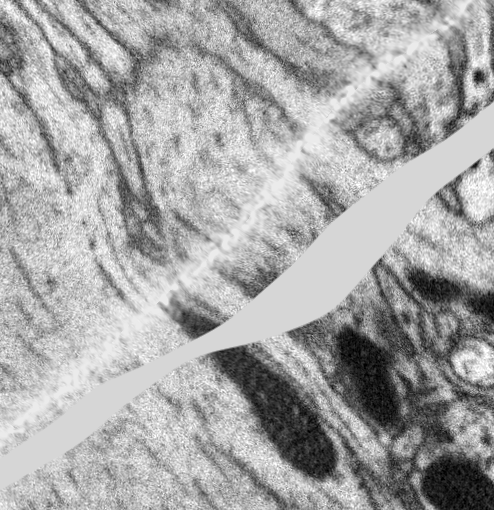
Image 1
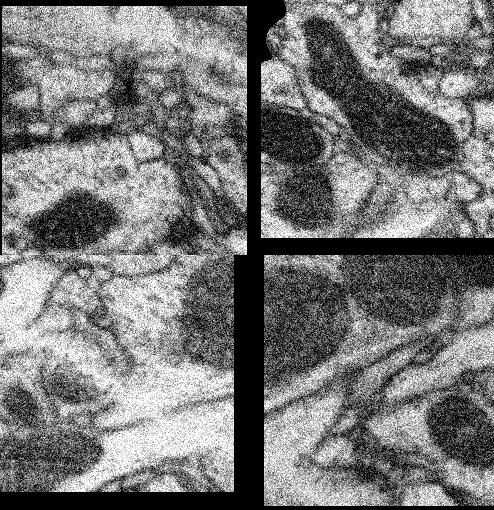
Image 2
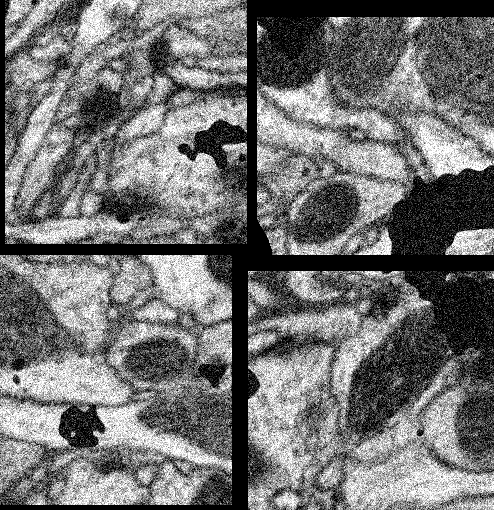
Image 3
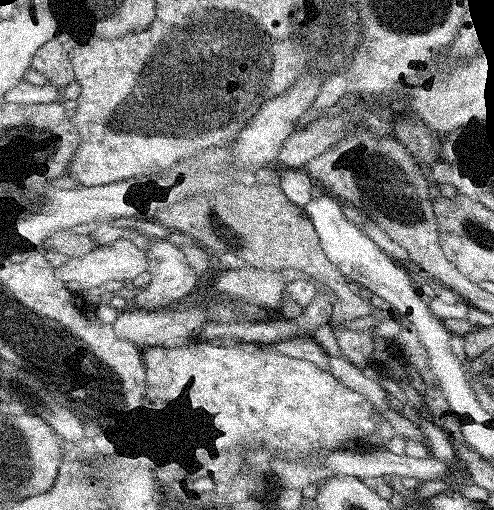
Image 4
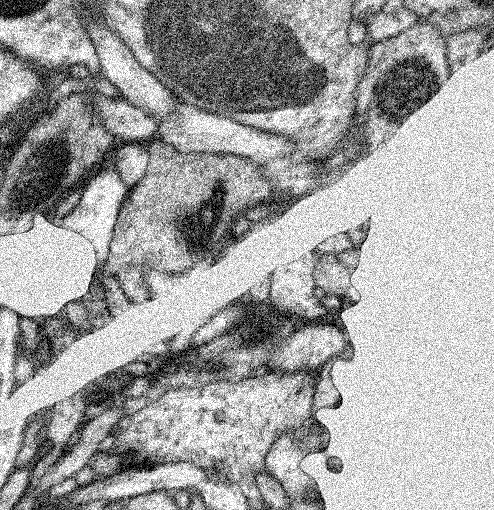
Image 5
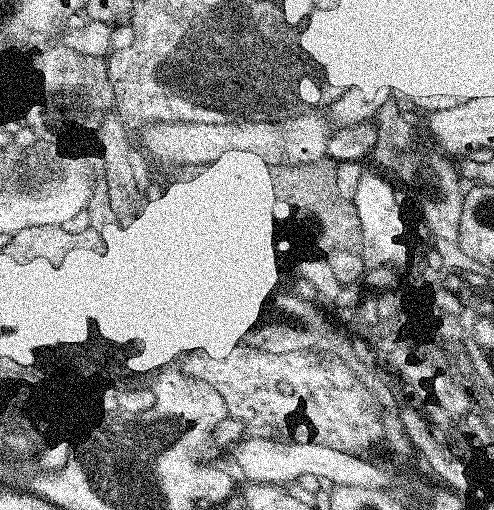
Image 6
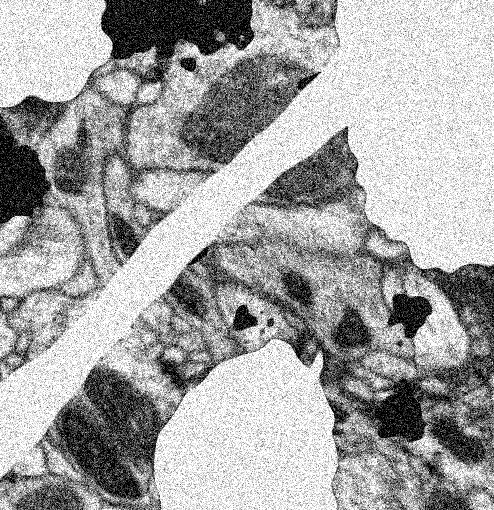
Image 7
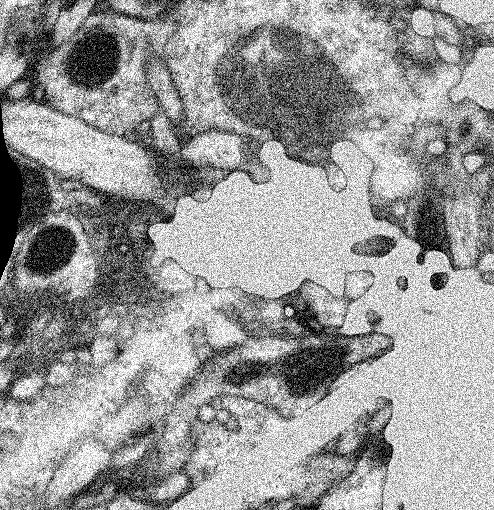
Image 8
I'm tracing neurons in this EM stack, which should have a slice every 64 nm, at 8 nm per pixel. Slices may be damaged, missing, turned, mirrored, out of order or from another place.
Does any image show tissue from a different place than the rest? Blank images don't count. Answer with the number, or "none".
1

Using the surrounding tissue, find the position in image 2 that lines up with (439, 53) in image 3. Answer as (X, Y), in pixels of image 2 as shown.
(325, 315)

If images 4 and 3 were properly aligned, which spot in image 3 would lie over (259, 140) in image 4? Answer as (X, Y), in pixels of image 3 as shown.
(449, 155)

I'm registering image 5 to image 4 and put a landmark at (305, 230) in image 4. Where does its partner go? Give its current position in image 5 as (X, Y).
(125, 216)

